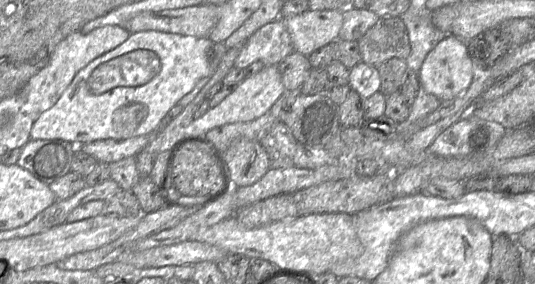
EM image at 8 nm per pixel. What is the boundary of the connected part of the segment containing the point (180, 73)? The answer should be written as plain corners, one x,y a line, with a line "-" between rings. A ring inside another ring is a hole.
160,31
132,33
122,44
82,68
59,100
34,122
30,140
61,140
82,146
98,140
125,140
150,135
168,111
189,93
196,83
211,76
210,52
213,42

